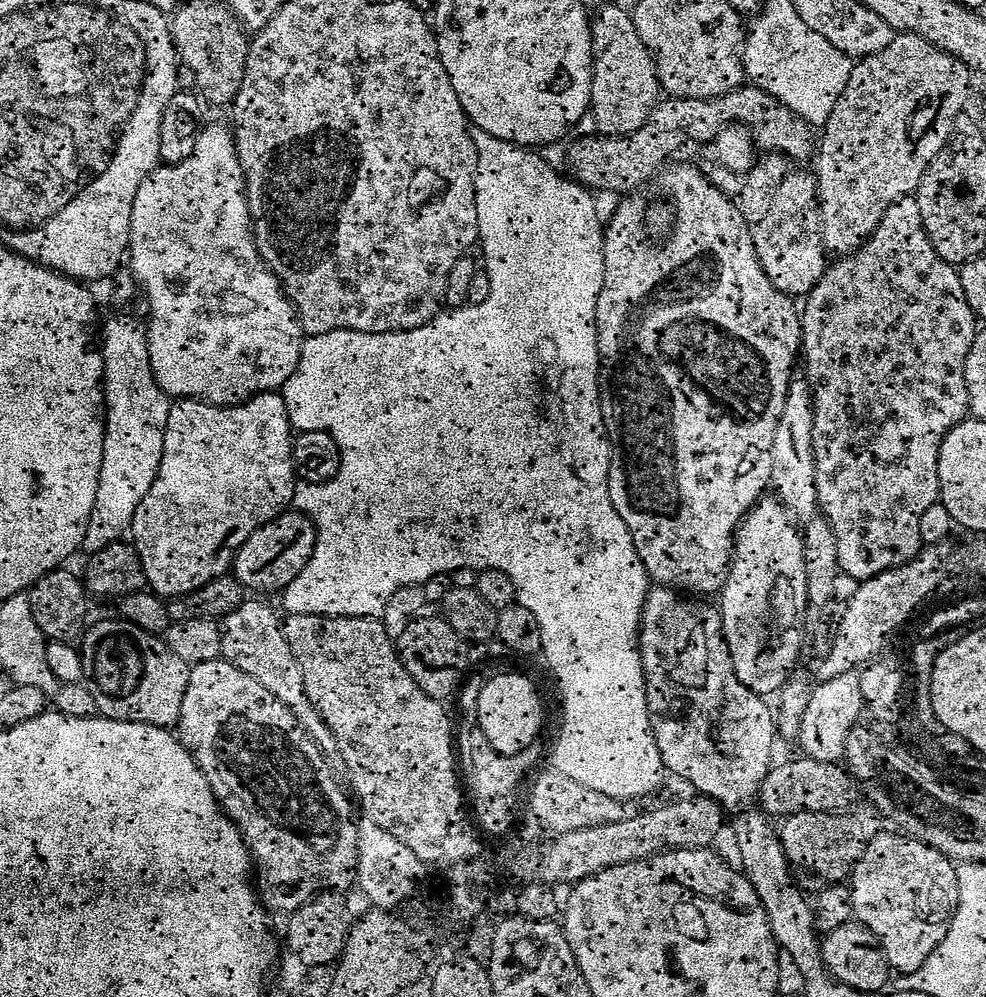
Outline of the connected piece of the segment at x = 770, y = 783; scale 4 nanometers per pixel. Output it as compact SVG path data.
M799 759L788 760L785 764L776 762L769 768L760 784L759 811L772 818L783 818L799 812L838 812L847 809L852 788L854 792L854 781L847 771L836 762Z

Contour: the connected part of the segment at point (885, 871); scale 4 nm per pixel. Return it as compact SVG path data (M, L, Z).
M884 832L873 840L871 837L865 843L862 858L852 871L850 887L855 919L876 935L876 940L888 959L889 969L893 973L903 974L918 970L918 966L926 962L930 950L934 950L934 946L938 946L938 942L946 938L948 923L956 912L958 902L958 878L956 864L947 856L926 846L921 840L913 840L911 836L892 832Z

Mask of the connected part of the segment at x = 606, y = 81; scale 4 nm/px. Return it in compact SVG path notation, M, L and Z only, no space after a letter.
M603 5L590 24L592 34L592 89L590 90L590 120L596 123L595 131L601 136L625 136L638 130L646 122L650 110L662 96L656 65L648 48L638 37L631 13L618 6Z

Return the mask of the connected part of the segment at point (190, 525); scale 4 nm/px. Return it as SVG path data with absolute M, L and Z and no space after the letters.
M276 390L258 392L243 402L227 406L208 404L204 400L191 398L176 398L169 403L166 430L162 438L162 462L158 462L158 474L154 474L154 483L150 485L150 490L146 490L146 498L142 498L142 502L138 502L138 510L134 510L130 529L130 543L140 556L144 579L151 591L161 598L186 596L206 586L206 582L210 582L215 576L225 575L231 569L232 561L236 559L236 552L242 546L242 542L246 542L246 538L250 538L250 534L254 534L258 526L270 522L292 504L292 495L298 487L298 477L292 465L293 439L294 429L288 423L288 411L284 405L283 395Z

